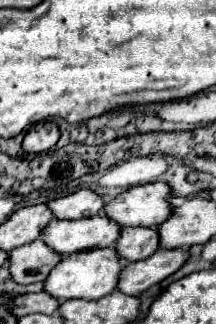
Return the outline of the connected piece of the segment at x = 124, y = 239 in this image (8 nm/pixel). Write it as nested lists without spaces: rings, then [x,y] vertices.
[[[121,228],[115,242],[115,252],[125,262],[135,262],[149,258],[157,250],[157,230],[155,228]]]

